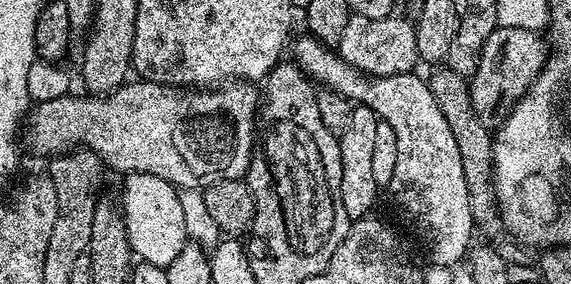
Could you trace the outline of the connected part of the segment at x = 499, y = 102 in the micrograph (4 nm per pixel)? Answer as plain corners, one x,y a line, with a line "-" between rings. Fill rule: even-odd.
497,25
490,37
486,37
486,45
482,45
480,50
476,72
468,83
468,92
474,105
474,113
488,128
499,128
504,118
511,113
512,106
526,94
544,68
548,53
545,40
530,29

